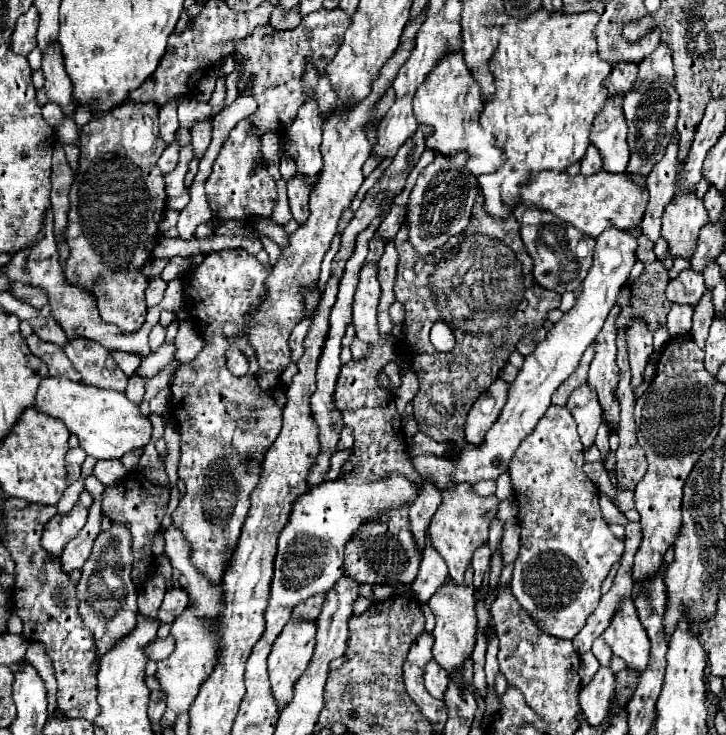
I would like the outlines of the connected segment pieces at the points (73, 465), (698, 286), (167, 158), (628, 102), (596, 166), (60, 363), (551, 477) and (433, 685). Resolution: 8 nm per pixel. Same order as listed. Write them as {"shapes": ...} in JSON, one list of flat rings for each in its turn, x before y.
{"shapes":[[[74,448,74,450,68,450,66,454,66,472,68,472,68,482,74,482,80,478,80,466,86,458,86,452,82,448]],[[692,268,682,270,678,278,672,280,666,288,666,296,672,304,688,304,688,306,696,306,704,292,706,292,704,278]],[[176,138,172,144,166,146,166,150,162,152,162,156,158,158,158,168,160,168,164,174,172,172,172,170,178,166,178,154,180,154,180,142,178,142,178,138]],[[660,44,656,52,652,52,638,66,638,80,634,88,626,94,622,110,628,124,628,146,630,146,628,172,648,176,650,170,658,164,658,158,662,158,662,154,666,152,666,146,670,144,670,134,676,132,678,118,678,94,674,88,672,54,666,44]],[[590,146,588,152,586,152,586,156,582,158,580,164,582,164,582,174,584,174,584,176,590,176,590,174,600,172,600,170,602,170,602,158,600,158,600,152,598,152,594,146]],[[36,334,28,336,26,342,28,342,28,348,32,350,32,354,38,356,42,362,46,362,50,376,68,376,72,380,78,380,72,362,66,358,66,354,60,346,52,344,52,342,44,342]],[[550,406,546,414,536,424,534,432,524,438,510,460,510,476,512,486,518,500,518,520,520,520,520,554,514,562,512,576,512,594,522,604,522,608,530,614,530,618,538,624,546,634,554,634,556,638,572,640,584,626,586,618,594,612,600,602,600,586,608,576,612,564,622,556,624,542,618,540,600,512,600,492,594,482,584,474,584,446,578,438,574,418,564,406]],[[430,660,428,666,426,666,426,674,424,674,426,690,428,690,434,698,444,700,444,694,446,694,446,690,448,690,448,680,450,680,450,678,448,678,446,670,442,670,442,668,438,666,438,662]]]}

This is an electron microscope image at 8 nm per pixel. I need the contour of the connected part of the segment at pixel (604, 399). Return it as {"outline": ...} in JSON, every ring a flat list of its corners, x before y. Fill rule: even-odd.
{"outline":[[618,306,610,310,602,332,594,340,596,356,590,364,590,374,588,374,588,386,598,396,598,402,604,412,604,422,610,434,618,428,620,422,620,402,616,398,616,388,620,380,620,370,616,366,616,326,614,326,616,316,618,316]]}

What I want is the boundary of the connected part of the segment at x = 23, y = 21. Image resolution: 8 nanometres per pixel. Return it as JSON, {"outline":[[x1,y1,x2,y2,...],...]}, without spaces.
{"outline":[[30,6,26,14,22,14,16,22,16,30,12,34,12,50,16,54,26,56,30,50,36,48,36,30,38,30,38,10]]}

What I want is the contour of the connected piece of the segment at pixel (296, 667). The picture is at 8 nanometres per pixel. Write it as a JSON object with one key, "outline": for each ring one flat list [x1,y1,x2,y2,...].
{"outline":[[290,618,290,622,284,626,280,636,272,644,272,652,268,656,268,672,270,672,270,684,274,690,274,698,280,706,286,706,292,696,292,686,294,682,304,674,308,668,310,658,314,656,314,646,316,646,316,620,306,620,306,618]]}

